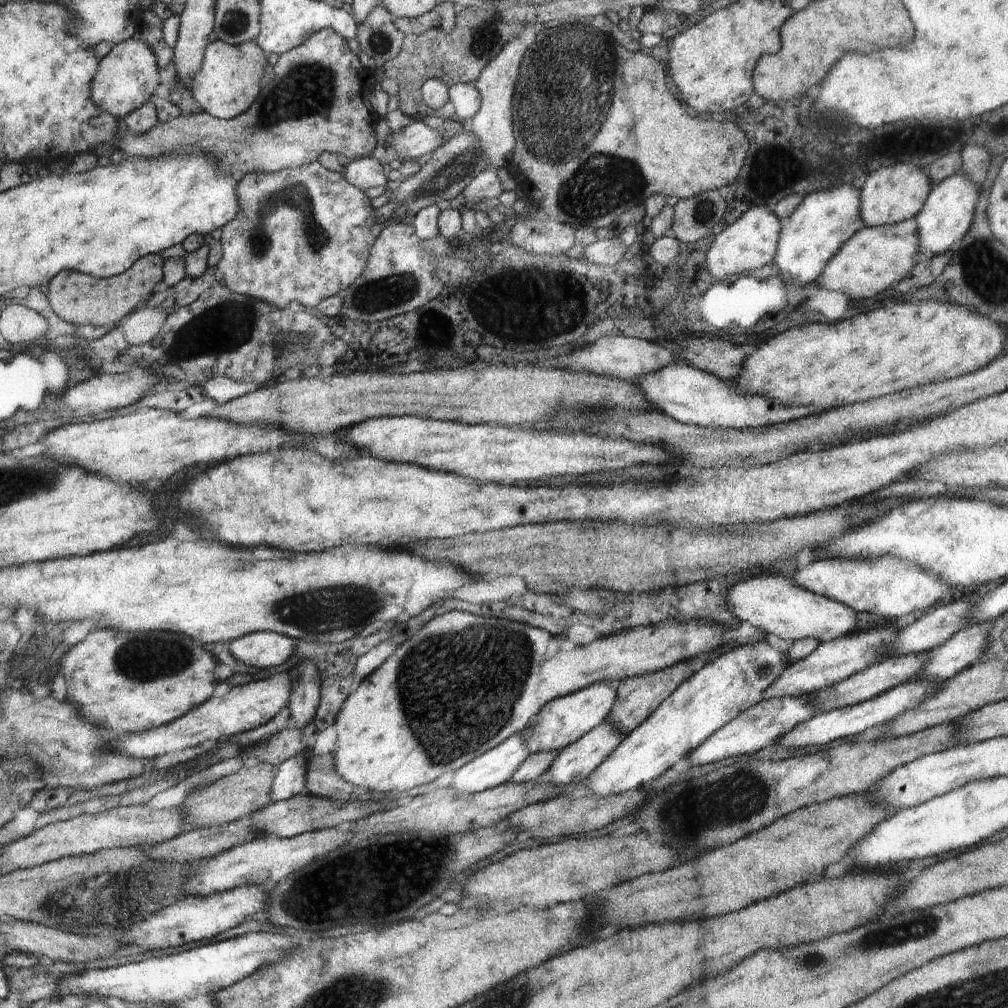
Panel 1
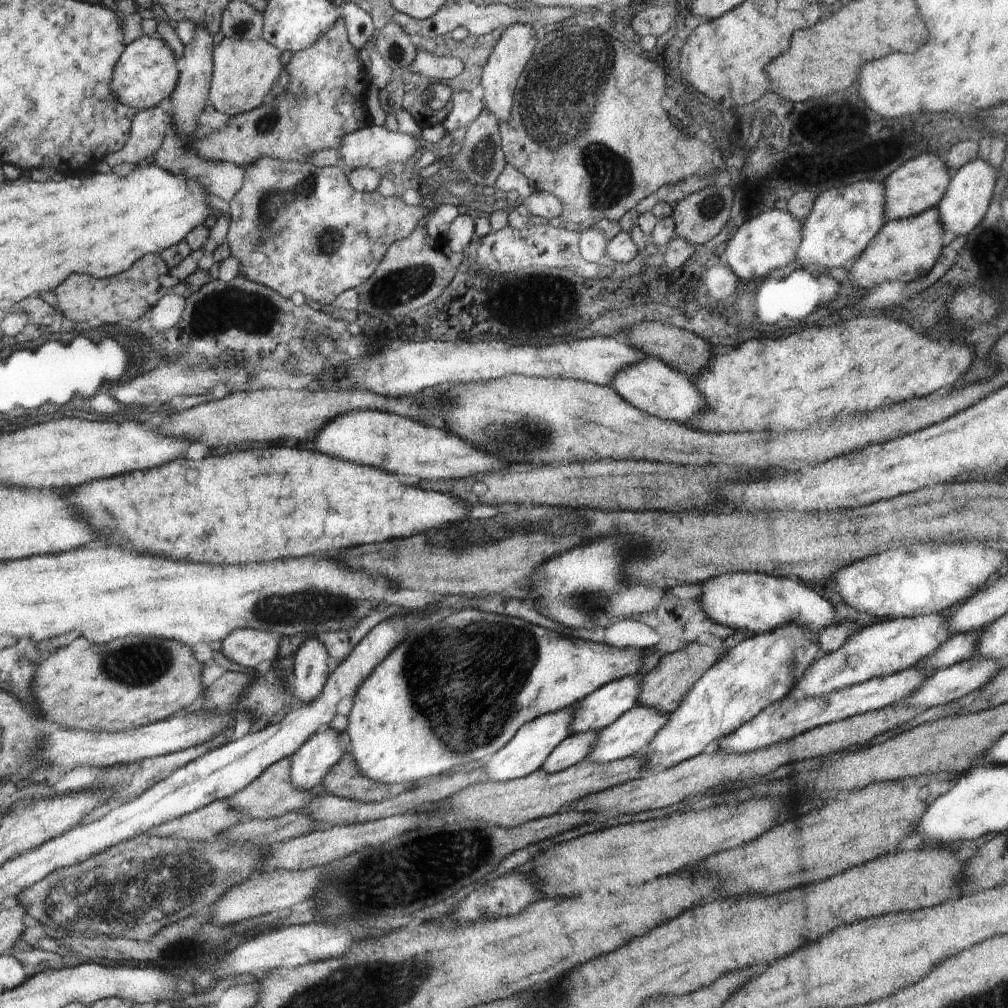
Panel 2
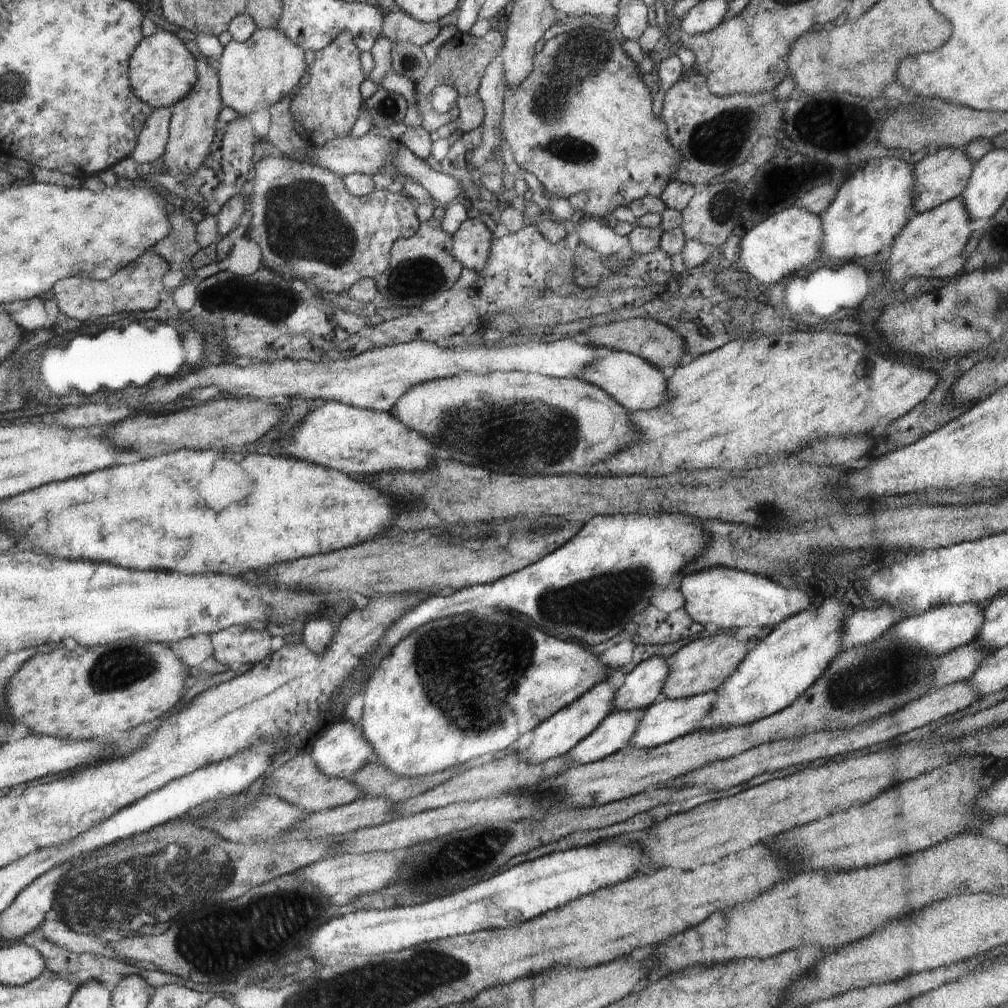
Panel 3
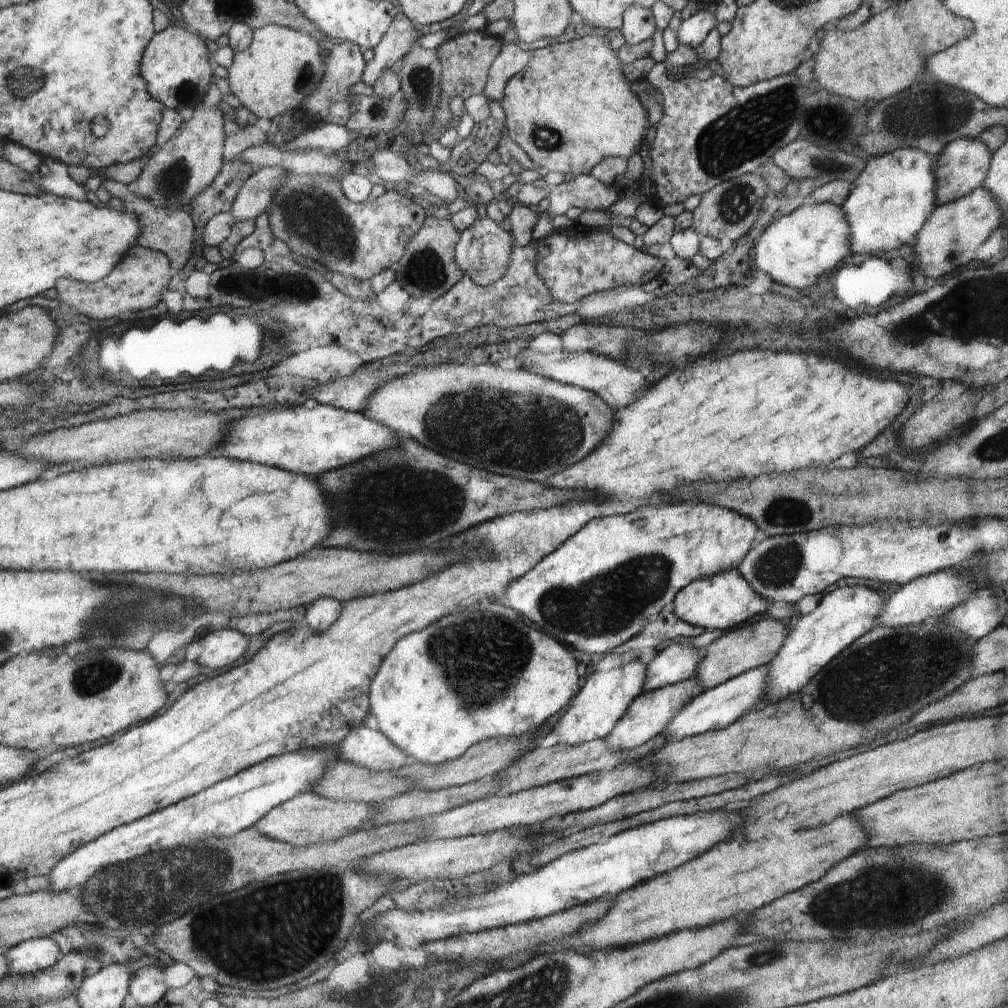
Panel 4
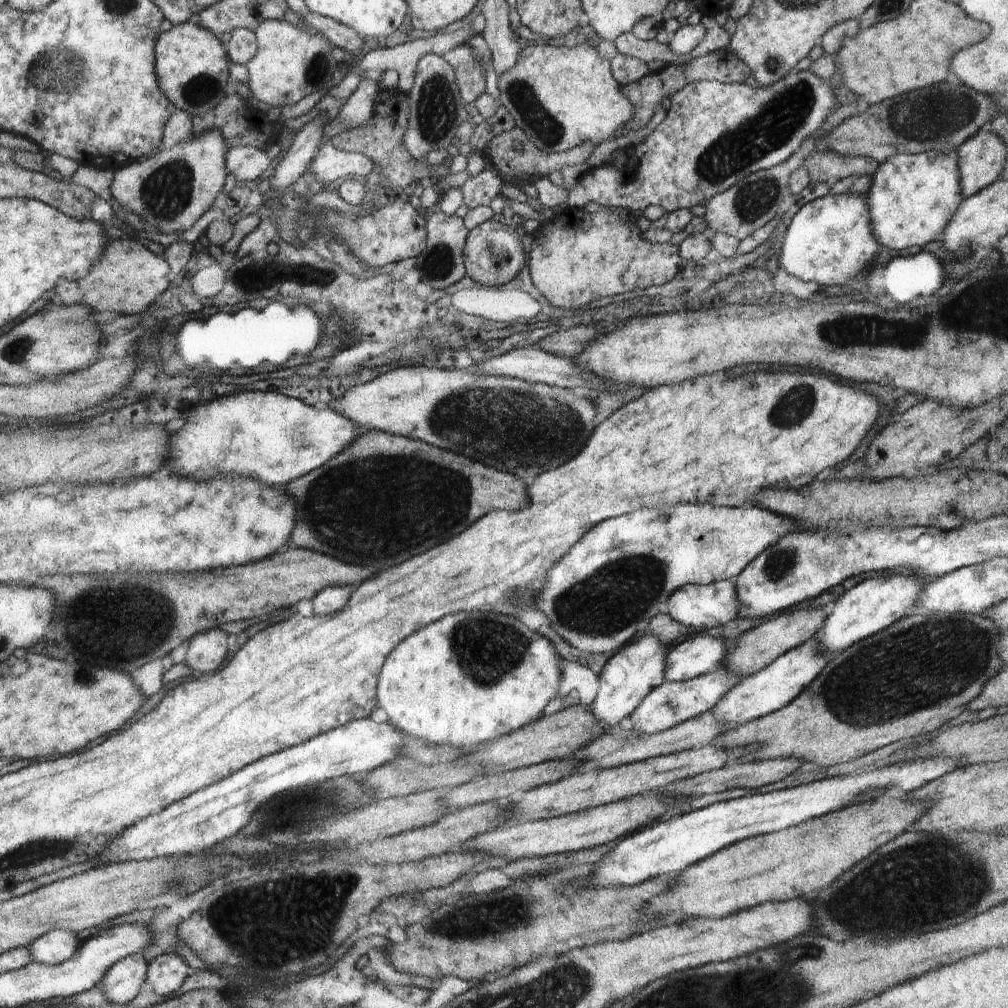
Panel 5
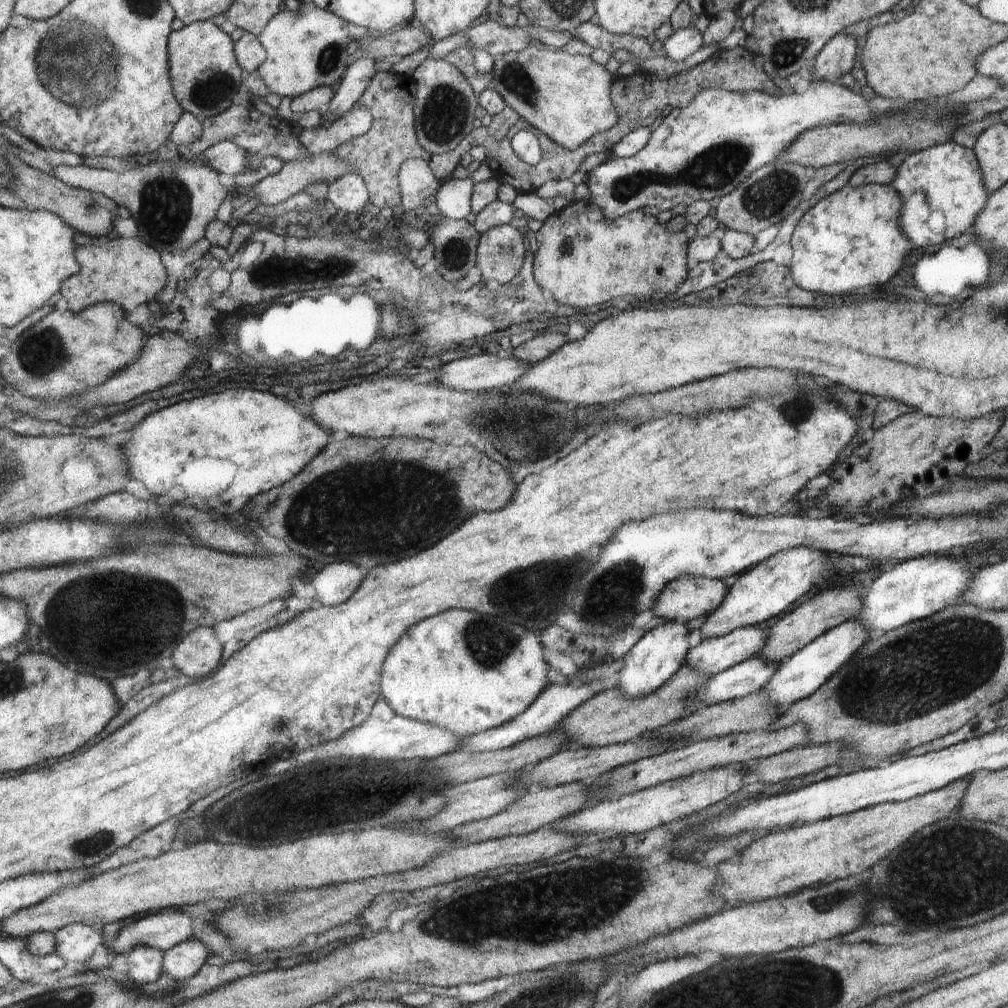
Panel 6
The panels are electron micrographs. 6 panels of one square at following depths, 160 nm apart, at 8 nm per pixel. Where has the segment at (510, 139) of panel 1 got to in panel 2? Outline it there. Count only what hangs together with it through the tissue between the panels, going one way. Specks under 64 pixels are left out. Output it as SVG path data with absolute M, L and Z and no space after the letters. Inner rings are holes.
M516 23L504 28L502 38L491 52L486 68L484 68L481 85L485 90L482 102L487 111L490 111L498 120L507 121L512 110L514 93L520 74L530 65L536 46L536 32L528 23Z

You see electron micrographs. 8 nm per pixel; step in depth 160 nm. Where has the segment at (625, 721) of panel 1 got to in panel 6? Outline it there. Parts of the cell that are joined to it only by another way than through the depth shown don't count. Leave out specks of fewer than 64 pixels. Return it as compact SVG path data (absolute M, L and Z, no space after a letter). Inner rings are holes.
M849 585L840 586L840 588L819 589L815 595L768 628L767 646L761 651L760 656L778 663L794 655L796 651L806 647L808 643L812 643L820 635L838 627L839 624L856 620L859 612L863 610L859 591L859 586Z

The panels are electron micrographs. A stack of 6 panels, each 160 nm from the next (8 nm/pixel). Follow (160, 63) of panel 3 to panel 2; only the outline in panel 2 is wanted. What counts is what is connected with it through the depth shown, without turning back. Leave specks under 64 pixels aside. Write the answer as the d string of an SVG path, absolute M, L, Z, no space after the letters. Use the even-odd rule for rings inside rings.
M143 35L128 44L128 52L123 53L124 60L120 60L120 68L116 68L115 95L118 101L141 111L157 107L162 98L170 98L170 94L176 92L181 72L176 68L176 58L170 46L162 39Z

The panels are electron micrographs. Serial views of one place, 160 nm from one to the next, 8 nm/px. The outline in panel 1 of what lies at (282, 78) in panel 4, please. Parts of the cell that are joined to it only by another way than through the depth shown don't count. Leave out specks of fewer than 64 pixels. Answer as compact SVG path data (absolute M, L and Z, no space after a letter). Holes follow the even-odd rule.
M215 41L205 51L204 63L195 75L190 86L194 100L220 119L231 119L250 110L262 90L263 76L266 74L268 54L254 41L231 45L224 41Z

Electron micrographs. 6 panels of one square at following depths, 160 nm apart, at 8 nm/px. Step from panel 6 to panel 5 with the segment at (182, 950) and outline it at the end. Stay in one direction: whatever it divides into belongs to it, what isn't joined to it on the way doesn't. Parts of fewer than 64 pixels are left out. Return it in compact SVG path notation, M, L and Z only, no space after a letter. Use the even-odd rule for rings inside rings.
M172 952L158 954L147 965L147 981L159 995L164 996L170 996L180 988L190 972L189 964Z

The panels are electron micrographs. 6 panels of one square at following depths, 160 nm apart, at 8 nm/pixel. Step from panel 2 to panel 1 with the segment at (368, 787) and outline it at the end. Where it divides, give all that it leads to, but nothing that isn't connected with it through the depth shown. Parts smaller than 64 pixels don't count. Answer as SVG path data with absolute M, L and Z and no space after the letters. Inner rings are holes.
M332 753L325 755L311 756L309 767L307 768L307 779L305 780L304 793L308 792L310 795L319 796L322 798L329 798L330 800L353 800L355 796L352 794L356 786L344 780L343 776L335 767L335 758Z

